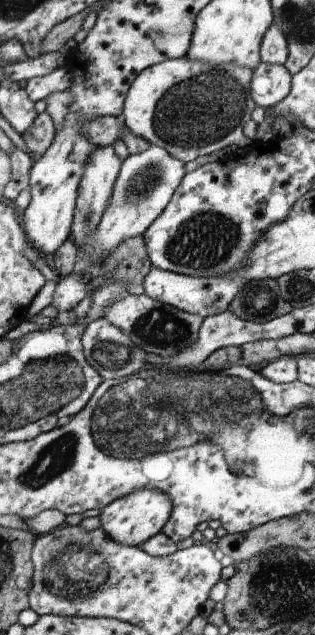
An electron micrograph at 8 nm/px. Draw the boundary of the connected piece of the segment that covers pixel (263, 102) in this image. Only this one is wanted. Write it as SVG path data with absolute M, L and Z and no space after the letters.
M258 63L254 68L254 78L251 82L255 106L273 106L289 94L291 86L292 74L284 65Z

